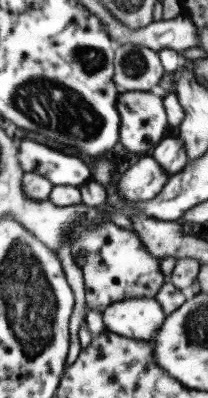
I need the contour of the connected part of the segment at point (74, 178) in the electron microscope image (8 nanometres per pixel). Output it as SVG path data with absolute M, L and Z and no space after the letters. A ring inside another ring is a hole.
M24 140L18 150L18 162L24 173L40 174L53 186L78 187L91 180L91 171L86 162L77 156L66 154L44 144Z

